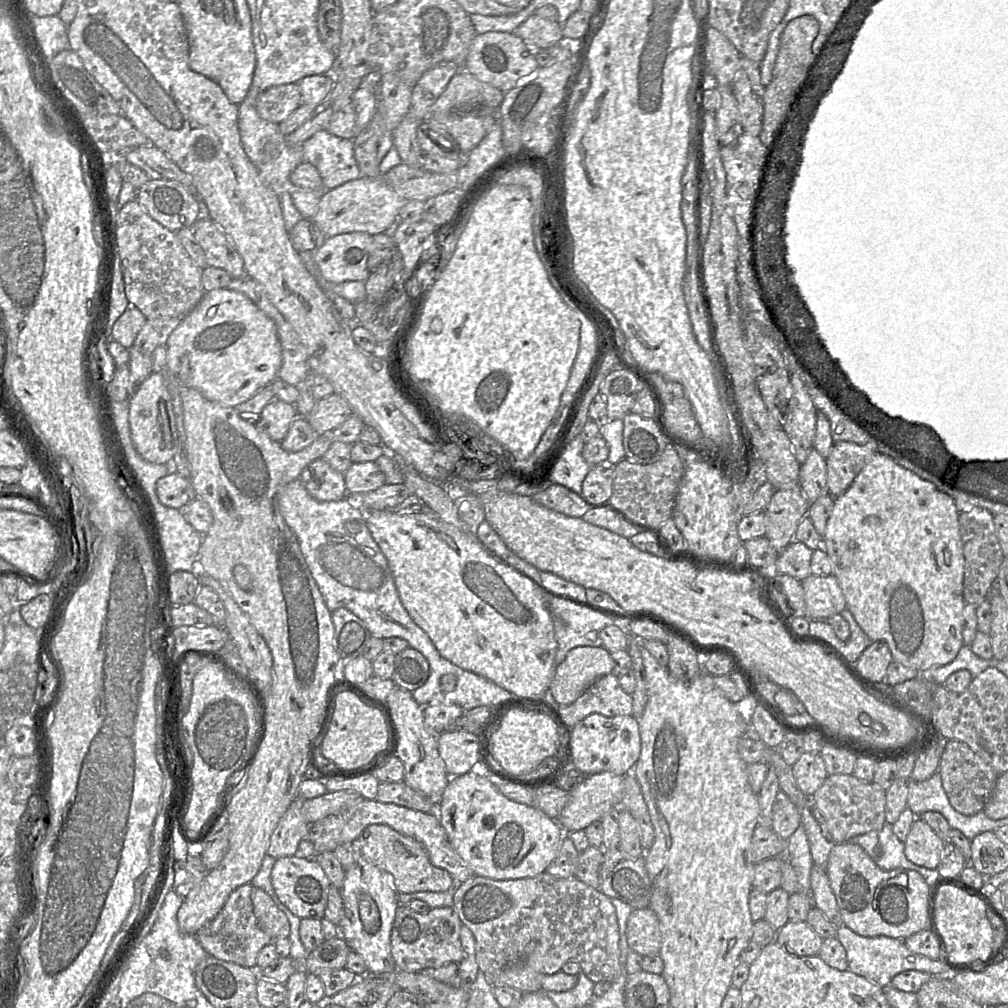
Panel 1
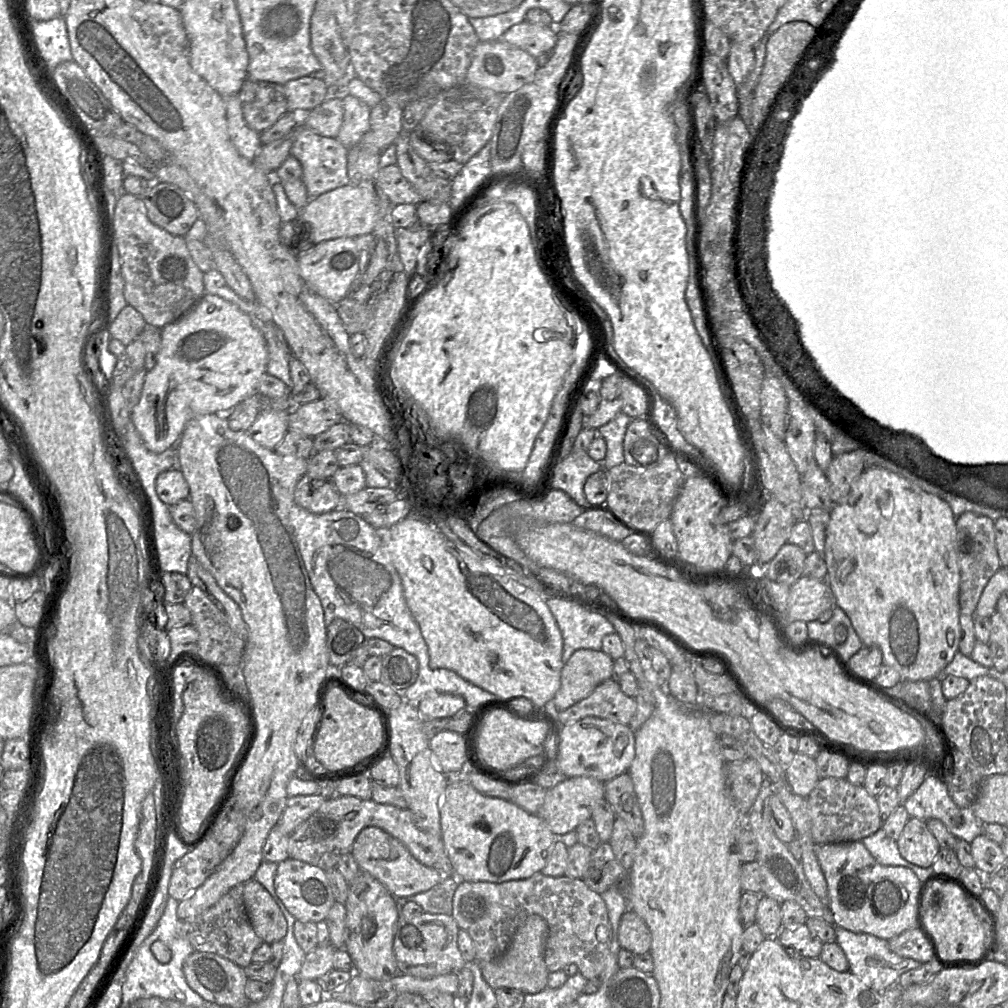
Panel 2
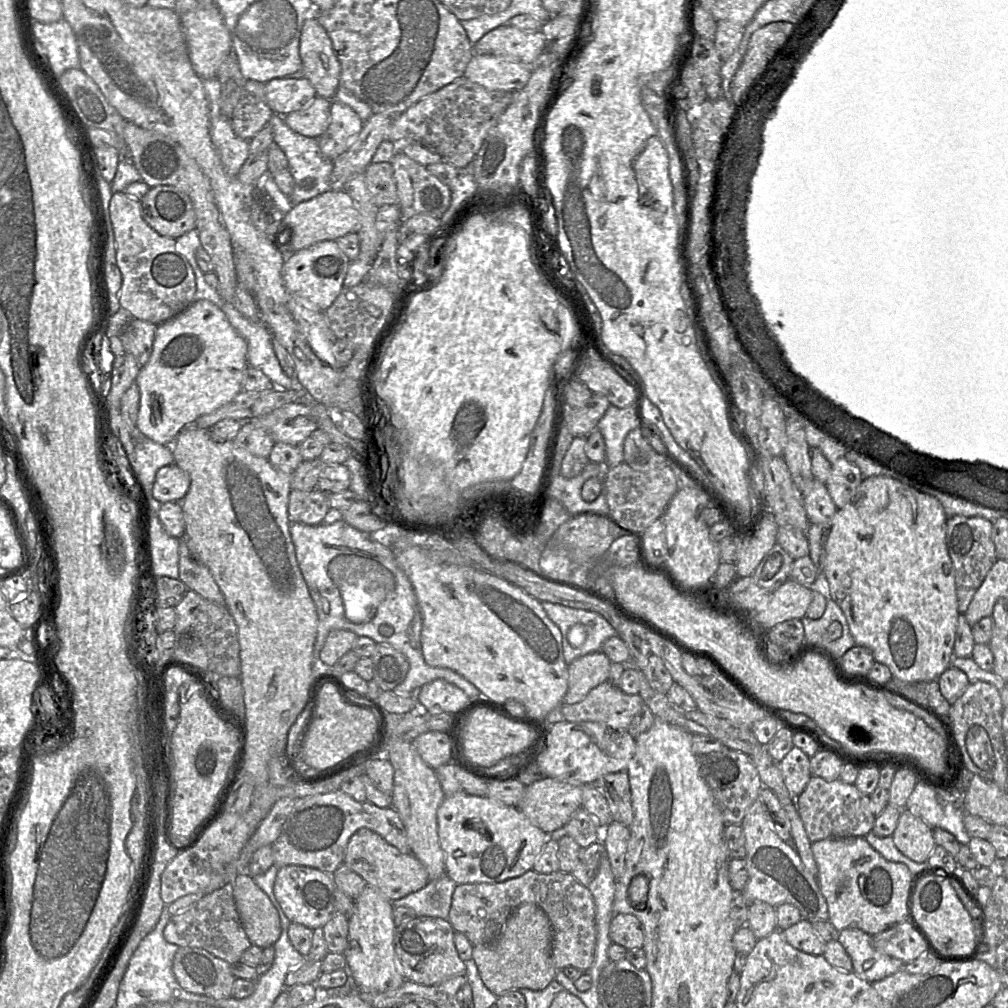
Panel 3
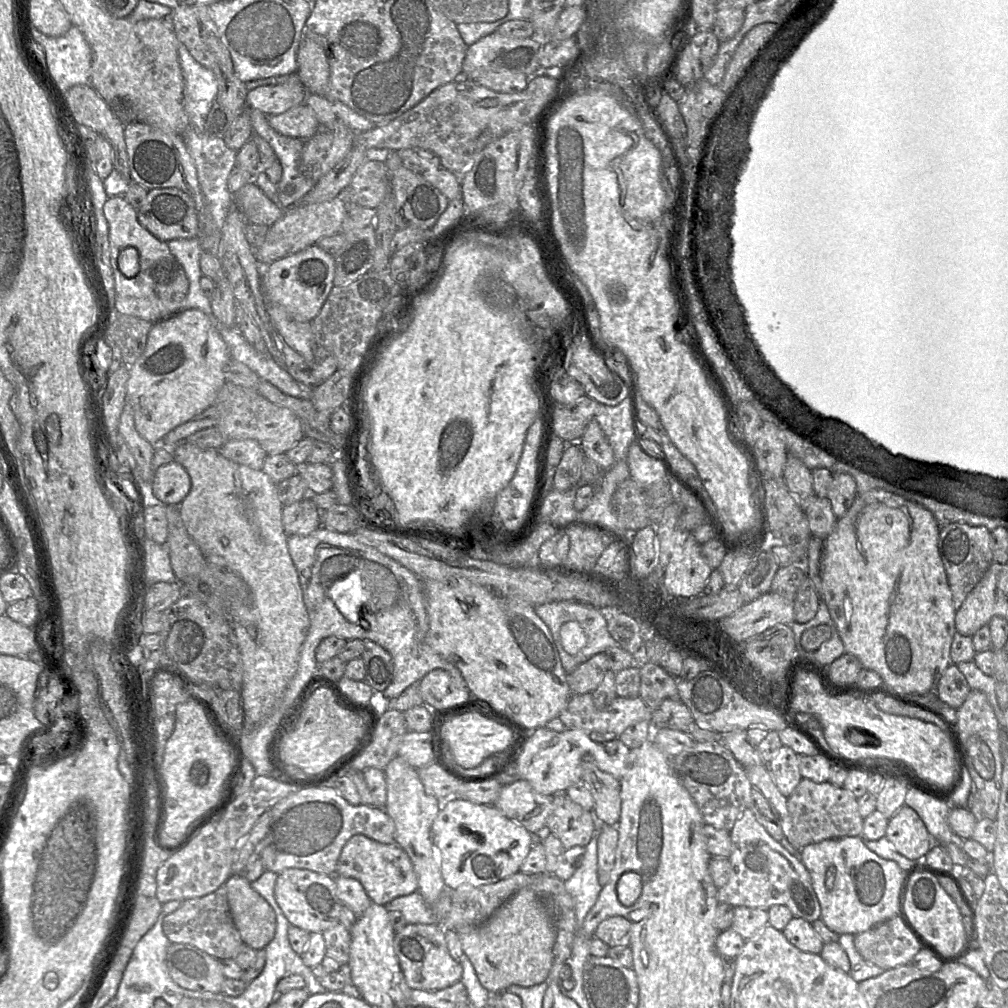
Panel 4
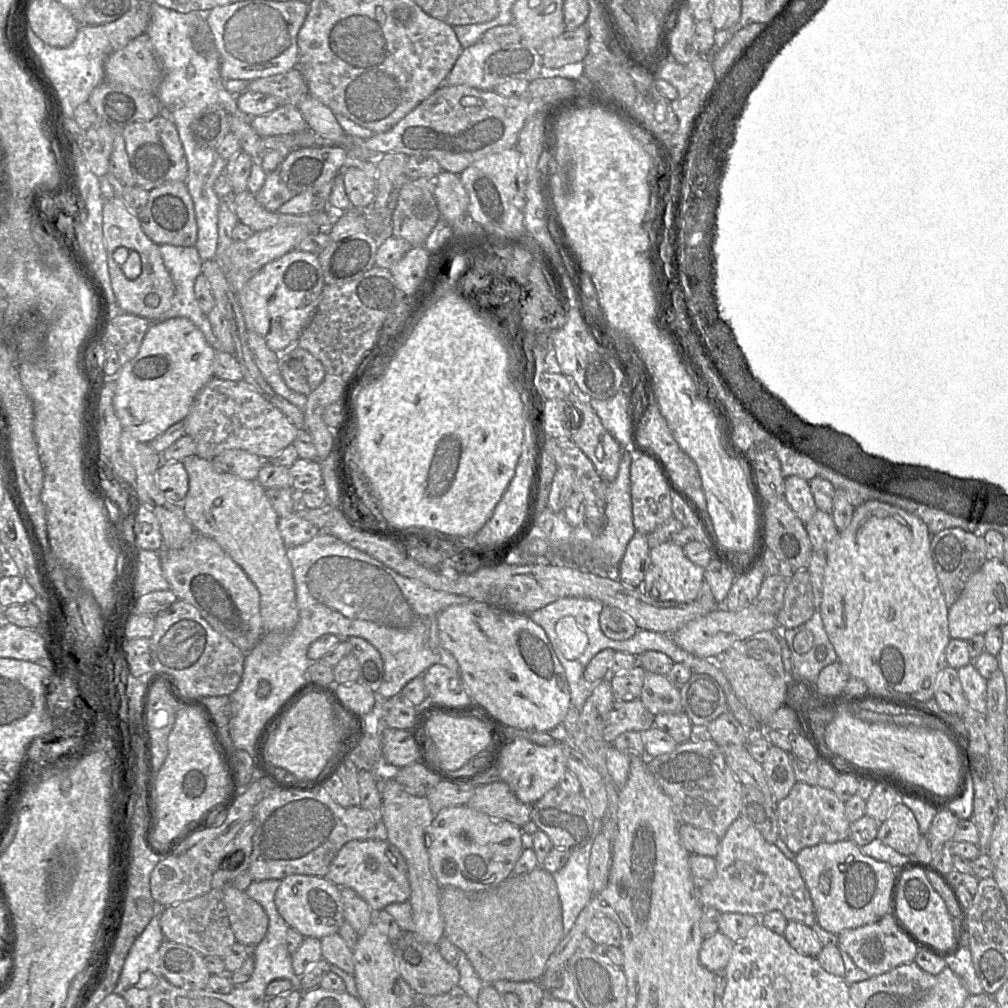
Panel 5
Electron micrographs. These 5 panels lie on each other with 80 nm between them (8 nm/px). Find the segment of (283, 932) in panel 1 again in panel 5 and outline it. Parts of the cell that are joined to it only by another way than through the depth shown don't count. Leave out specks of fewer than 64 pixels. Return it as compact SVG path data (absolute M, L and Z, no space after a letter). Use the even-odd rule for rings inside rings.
M233 885L224 889L224 903L236 941L254 948L268 930L269 919L263 907Z

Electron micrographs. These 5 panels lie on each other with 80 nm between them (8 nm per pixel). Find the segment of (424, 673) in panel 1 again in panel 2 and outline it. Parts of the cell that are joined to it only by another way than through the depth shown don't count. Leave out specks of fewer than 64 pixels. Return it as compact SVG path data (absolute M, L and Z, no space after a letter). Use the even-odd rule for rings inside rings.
M403 648L393 650L382 656L380 682L390 686L395 691L404 691L418 677L419 663L415 656Z

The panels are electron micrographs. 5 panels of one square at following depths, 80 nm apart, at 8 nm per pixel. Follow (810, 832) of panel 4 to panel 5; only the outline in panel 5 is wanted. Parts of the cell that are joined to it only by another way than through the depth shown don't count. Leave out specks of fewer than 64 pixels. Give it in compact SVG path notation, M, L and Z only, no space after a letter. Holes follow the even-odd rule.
M797 782L789 795L778 802L775 812L780 839L796 854L806 847L848 839L851 823L846 816L845 803L831 789Z

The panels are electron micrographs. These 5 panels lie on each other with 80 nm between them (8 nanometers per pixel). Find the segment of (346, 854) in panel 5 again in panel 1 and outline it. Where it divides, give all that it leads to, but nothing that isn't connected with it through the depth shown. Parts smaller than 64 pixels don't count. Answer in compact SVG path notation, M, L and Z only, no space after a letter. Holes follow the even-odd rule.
M385 824L367 826L356 839L360 857L387 872L398 894L415 892L444 892L456 881L444 869L434 866L425 847L416 839L403 835Z

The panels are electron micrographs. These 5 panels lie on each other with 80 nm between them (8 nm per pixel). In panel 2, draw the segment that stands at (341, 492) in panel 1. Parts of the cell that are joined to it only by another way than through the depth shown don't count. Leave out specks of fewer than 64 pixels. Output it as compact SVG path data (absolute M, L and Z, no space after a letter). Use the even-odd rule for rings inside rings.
M304 474L294 489L294 503L314 514L341 506L342 495L331 479L314 479Z

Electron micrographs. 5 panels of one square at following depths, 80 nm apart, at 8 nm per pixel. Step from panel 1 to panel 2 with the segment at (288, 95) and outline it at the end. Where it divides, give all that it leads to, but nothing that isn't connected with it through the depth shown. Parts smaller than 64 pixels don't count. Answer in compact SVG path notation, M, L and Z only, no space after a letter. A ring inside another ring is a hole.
M247 78L238 95L244 120L258 133L273 126L289 112L281 84Z

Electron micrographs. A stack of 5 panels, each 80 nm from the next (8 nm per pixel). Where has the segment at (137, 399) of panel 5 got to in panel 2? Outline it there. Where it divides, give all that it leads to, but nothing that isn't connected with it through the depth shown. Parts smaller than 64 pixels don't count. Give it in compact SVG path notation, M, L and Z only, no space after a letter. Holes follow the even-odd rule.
M211 294L205 295L182 318L161 329L161 344L157 363L152 370L147 371L140 400L131 413L131 421L146 448L156 454L163 453L171 447L180 435L183 434L183 431L190 420L207 414L215 414L217 412L231 410L233 407L254 394L260 378L266 373L267 361L268 352L265 339L260 331L253 325L251 318L237 306L223 298Z

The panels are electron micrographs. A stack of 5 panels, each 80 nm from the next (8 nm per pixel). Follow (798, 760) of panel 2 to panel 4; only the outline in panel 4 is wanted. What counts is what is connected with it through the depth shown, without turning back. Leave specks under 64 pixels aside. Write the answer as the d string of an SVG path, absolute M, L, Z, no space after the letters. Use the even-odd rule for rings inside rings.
M782 746L776 757L766 764L778 789L788 798L803 779L798 754L790 747Z

